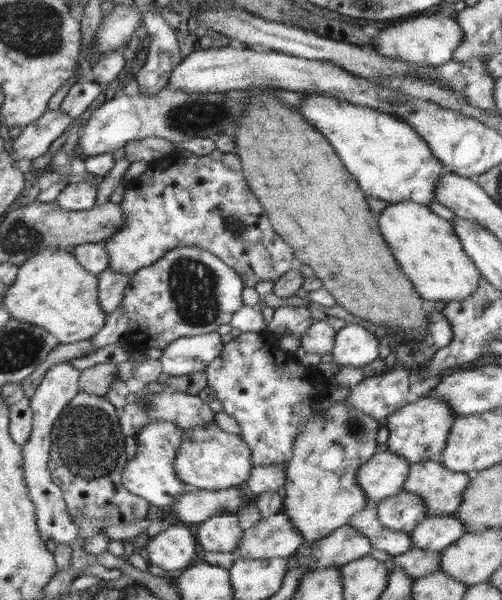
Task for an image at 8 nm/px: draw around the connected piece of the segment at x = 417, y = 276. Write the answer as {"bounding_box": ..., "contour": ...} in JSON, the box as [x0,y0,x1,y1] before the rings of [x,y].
{"bounding_box":[376,201,481,301],"contour":[[[410,201],[388,203],[376,222],[394,261],[421,300],[462,301],[479,288],[481,274],[464,253],[452,223],[438,217],[427,206]]]}

